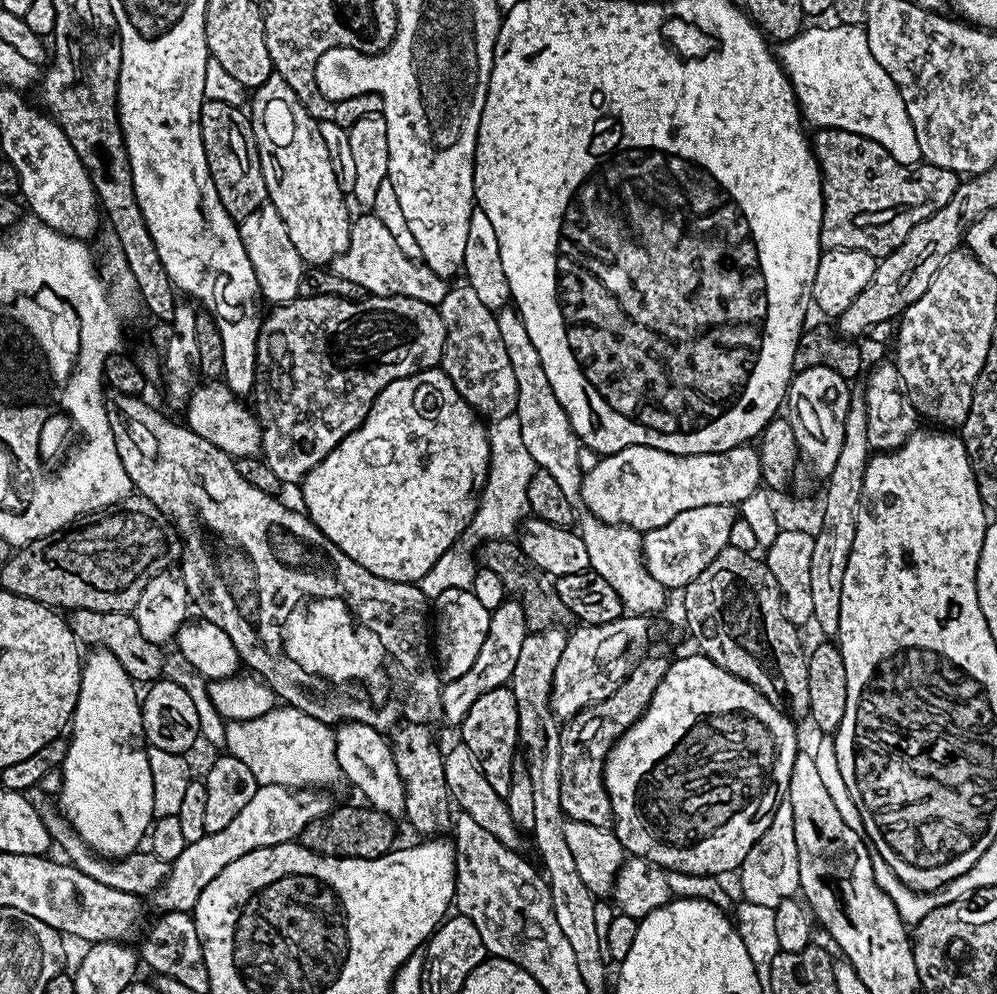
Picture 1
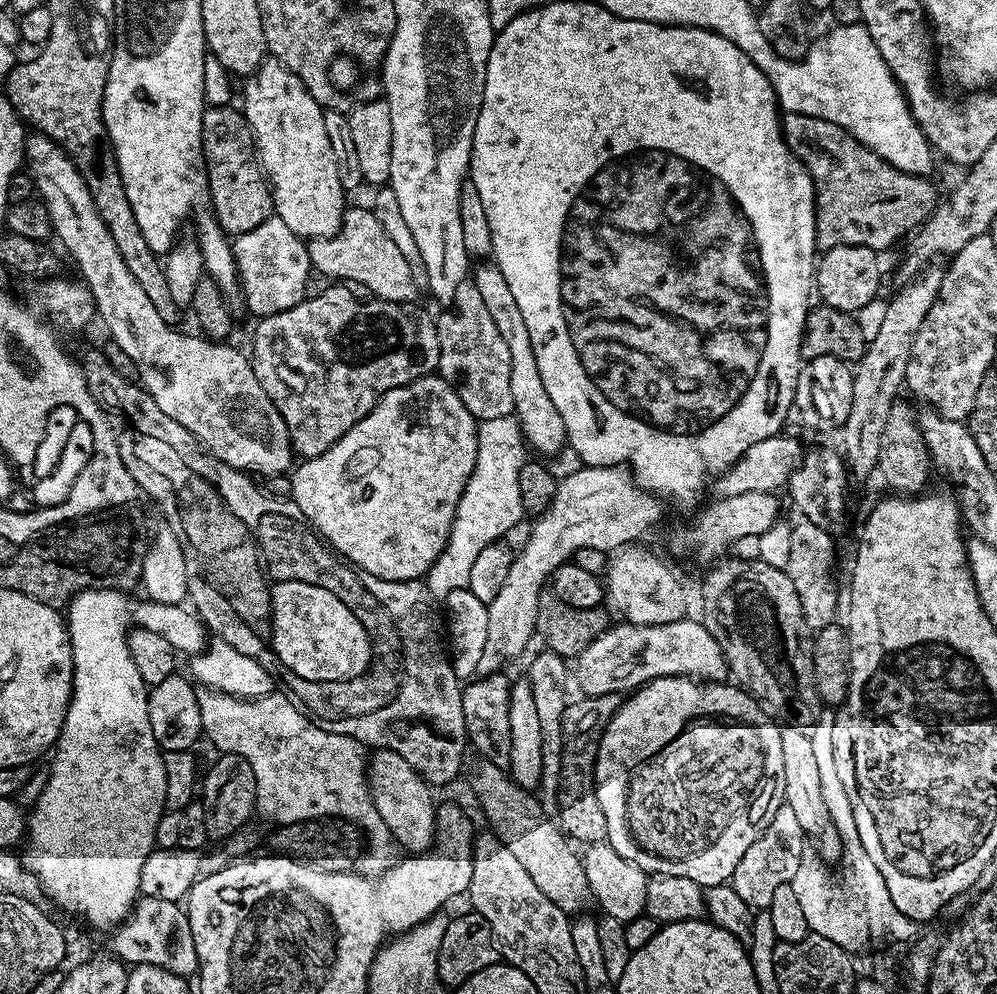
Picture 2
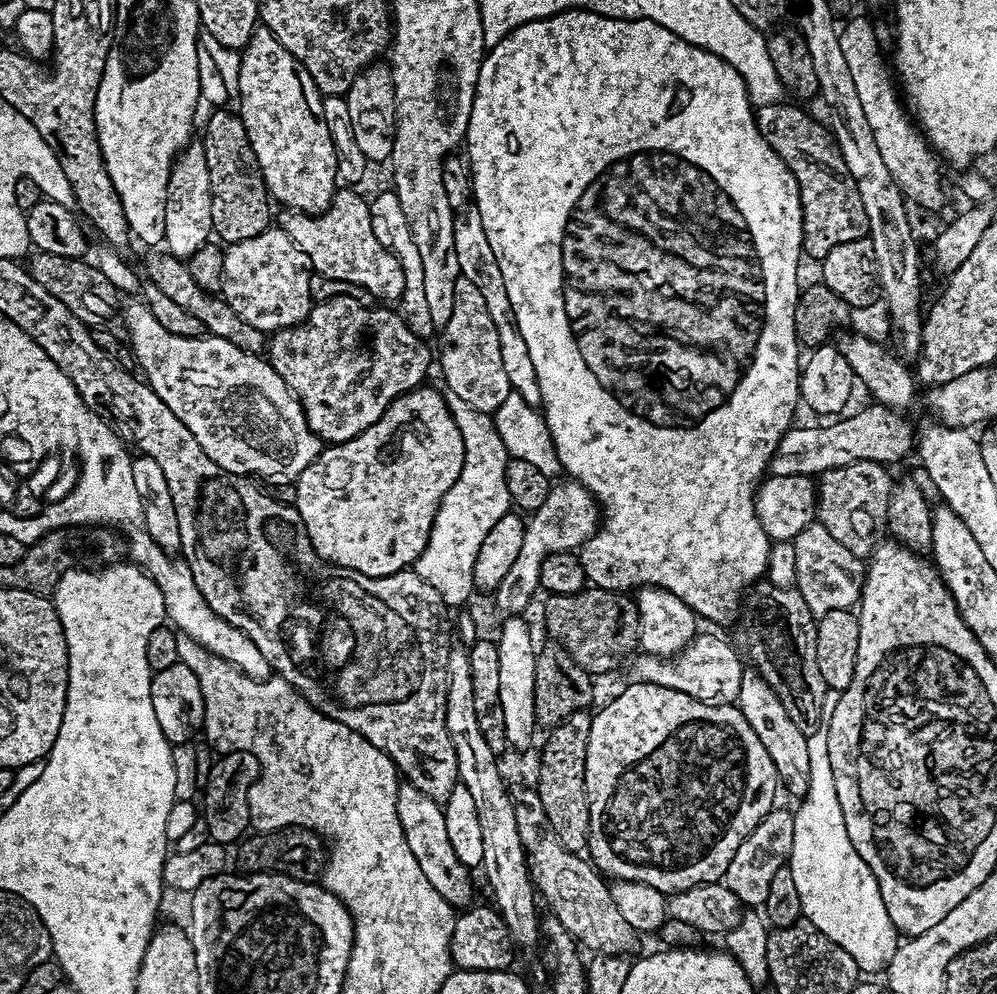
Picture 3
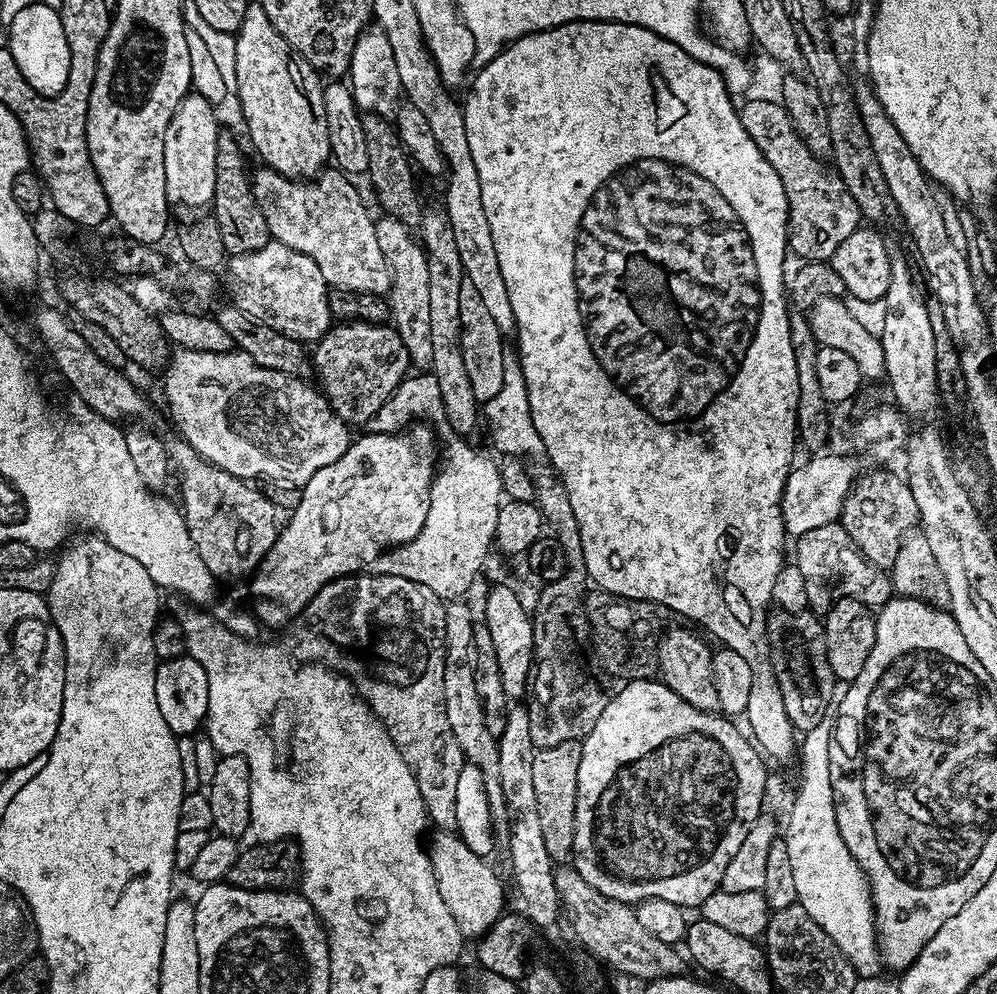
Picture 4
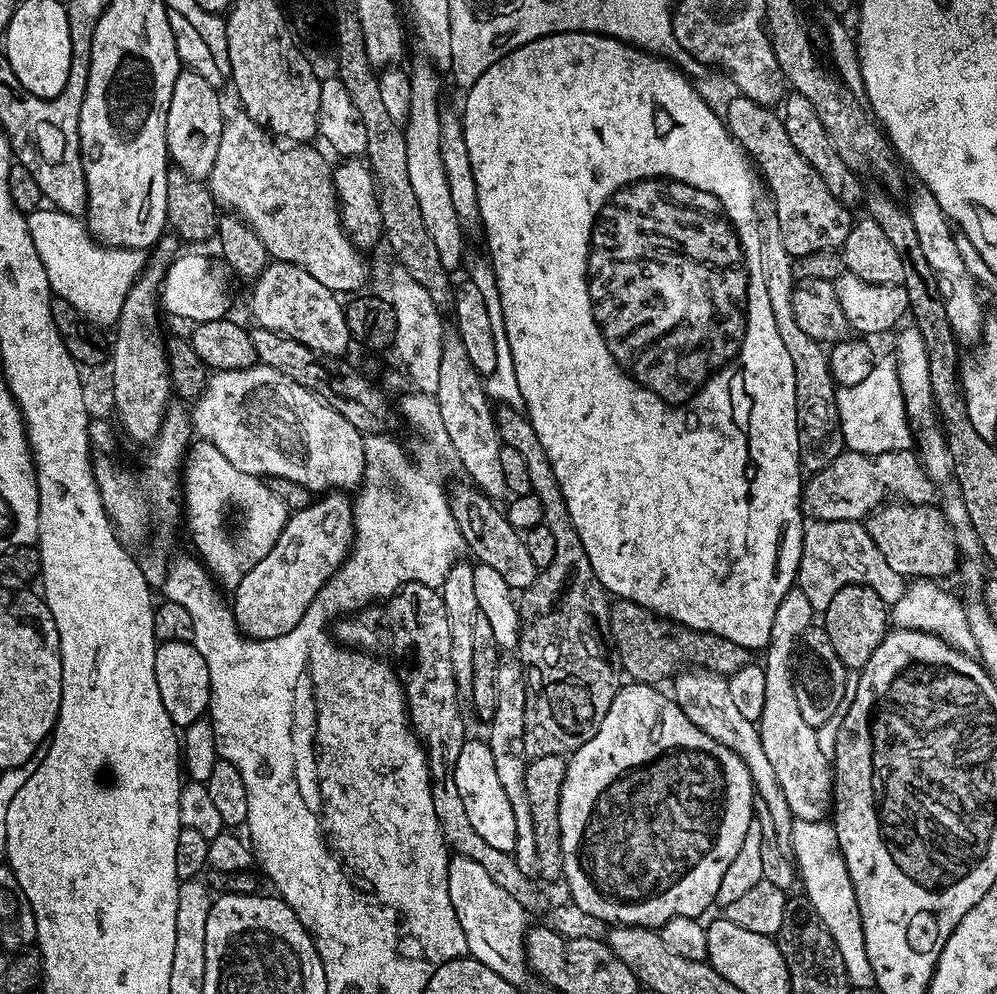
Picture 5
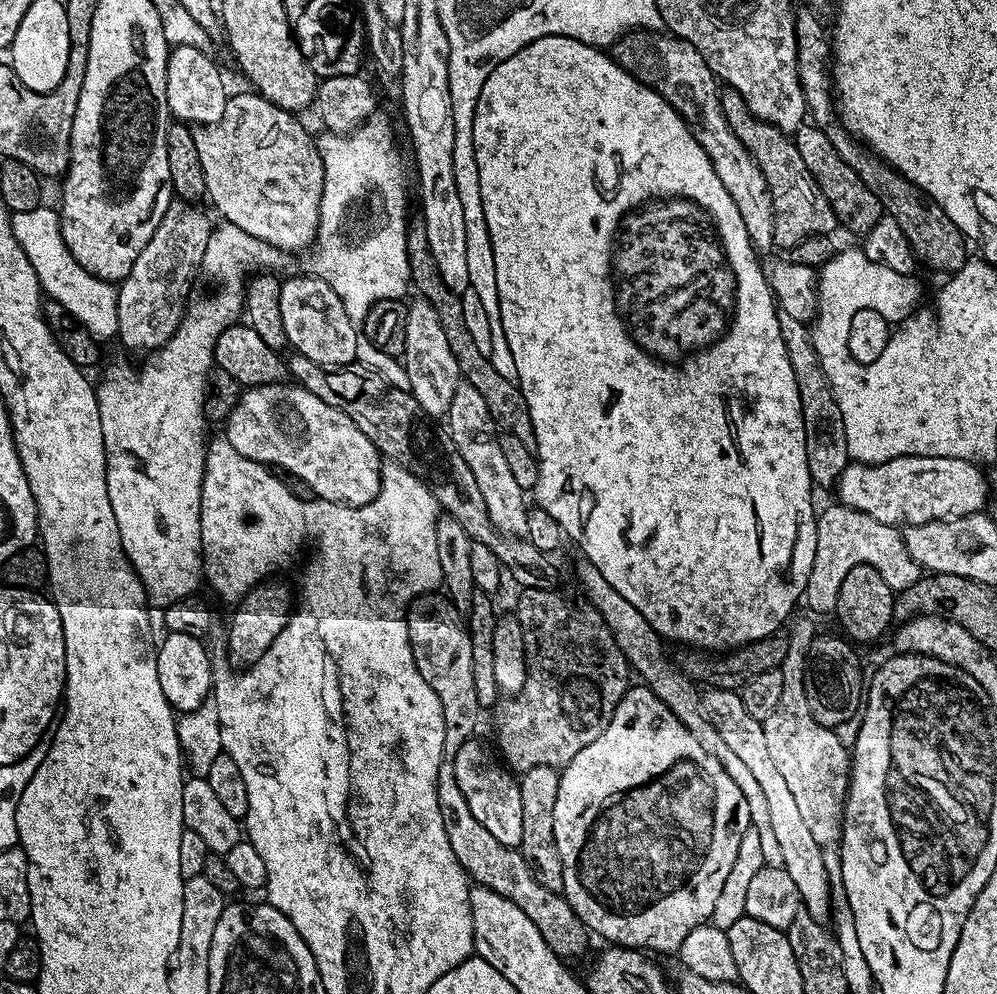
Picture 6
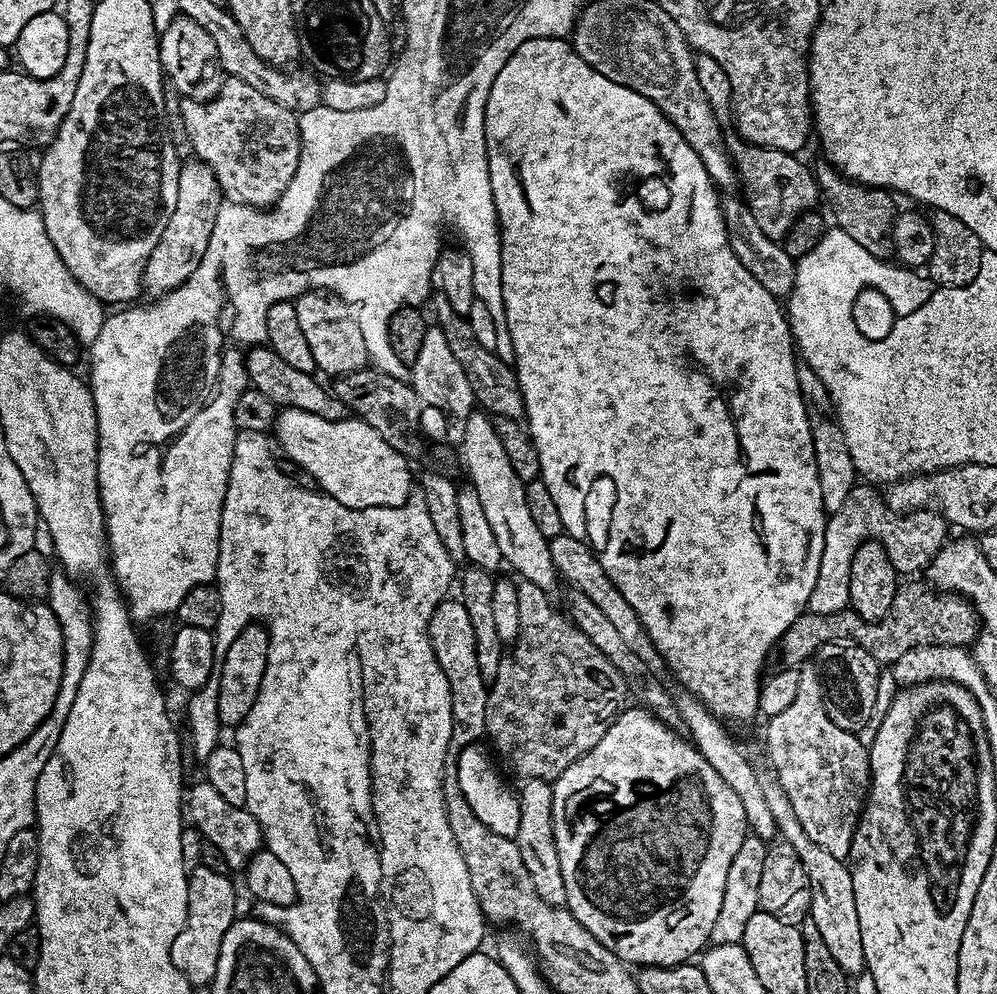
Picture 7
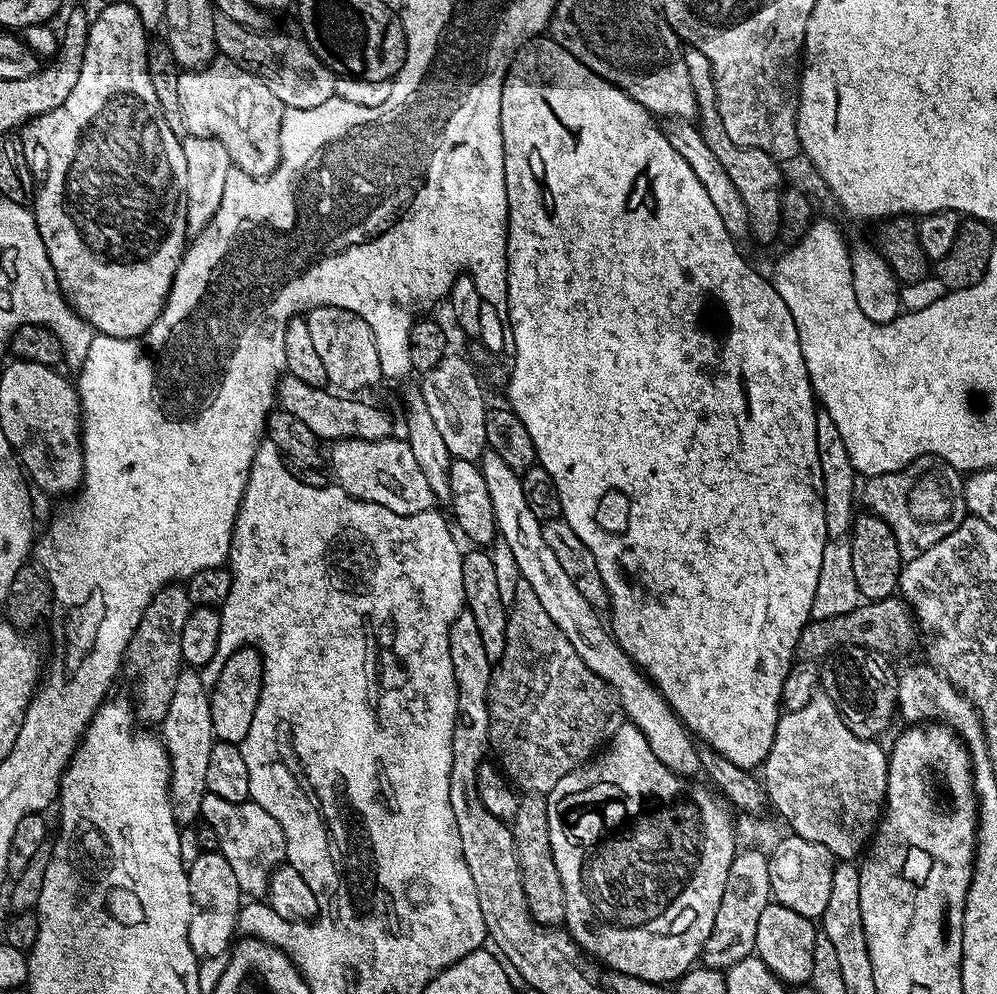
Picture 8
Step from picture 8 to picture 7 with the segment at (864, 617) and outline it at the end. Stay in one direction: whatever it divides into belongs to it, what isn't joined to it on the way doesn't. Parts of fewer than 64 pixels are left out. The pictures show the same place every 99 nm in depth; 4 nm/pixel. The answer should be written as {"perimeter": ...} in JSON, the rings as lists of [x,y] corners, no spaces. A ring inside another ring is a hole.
{"perimeter":[[[912,578],[909,584],[901,583],[894,594],[894,602],[890,602],[890,610],[881,620],[863,620],[851,607],[838,610],[834,614],[814,614],[805,610],[794,622],[790,622],[790,630],[782,634],[778,645],[780,664],[785,668],[800,668],[807,665],[815,657],[816,652],[827,644],[857,644],[874,657],[877,664],[891,666],[902,654],[922,646],[954,646],[963,648],[975,641],[980,631],[980,617],[976,609],[959,594],[945,594],[932,587],[931,583],[920,578]]]}

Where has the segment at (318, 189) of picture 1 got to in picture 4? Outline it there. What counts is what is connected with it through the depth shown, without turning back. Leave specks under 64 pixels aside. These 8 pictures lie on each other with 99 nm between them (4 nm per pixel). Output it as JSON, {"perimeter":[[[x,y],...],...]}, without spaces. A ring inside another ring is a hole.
{"perimeter":[[[258,2],[249,3],[236,38],[236,69],[238,70],[238,90],[235,99],[240,100],[240,112],[244,115],[244,124],[248,127],[248,136],[261,156],[263,163],[275,172],[293,178],[312,178],[329,163],[330,134],[326,130],[326,106],[324,105],[324,89],[319,80],[317,69],[307,64],[296,55],[292,48],[274,30],[270,18],[266,18],[266,10]]]}

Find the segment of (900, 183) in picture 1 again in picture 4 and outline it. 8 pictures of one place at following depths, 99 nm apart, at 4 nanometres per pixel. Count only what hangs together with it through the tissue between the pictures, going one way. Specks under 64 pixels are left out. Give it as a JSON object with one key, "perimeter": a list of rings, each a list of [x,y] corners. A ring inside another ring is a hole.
{"perimeter":[[[745,99],[739,105],[740,121],[750,138],[754,138],[754,146],[762,150],[762,158],[774,166],[774,174],[782,178],[782,190],[786,190],[786,202],[788,203],[788,247],[791,255],[801,256],[804,262],[814,260],[831,261],[834,250],[854,234],[854,230],[861,227],[862,217],[858,202],[850,198],[850,190],[846,190],[844,180],[831,167],[824,168],[825,161],[815,156],[808,149],[806,142],[794,130],[794,122],[790,122],[790,114],[786,114],[783,104],[772,100],[748,100]]]}

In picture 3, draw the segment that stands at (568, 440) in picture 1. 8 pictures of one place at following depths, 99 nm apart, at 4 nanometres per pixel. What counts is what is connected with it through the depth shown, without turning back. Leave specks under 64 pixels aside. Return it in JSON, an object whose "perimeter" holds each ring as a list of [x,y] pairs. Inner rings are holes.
{"perimeter":[[[469,206],[462,212],[455,213],[454,251],[458,254],[460,274],[470,278],[474,286],[478,286],[482,299],[486,302],[486,311],[498,326],[498,342],[502,345],[502,363],[506,369],[506,378],[510,378],[510,386],[532,405],[540,404],[538,390],[538,374],[534,370],[534,361],[530,359],[530,350],[526,350],[526,341],[516,325],[516,319],[510,306],[510,297],[506,295],[506,281],[502,278],[502,270],[498,267],[498,258],[494,258],[494,250],[490,247],[490,238],[486,238],[486,230],[482,230],[482,218],[475,206]]]}

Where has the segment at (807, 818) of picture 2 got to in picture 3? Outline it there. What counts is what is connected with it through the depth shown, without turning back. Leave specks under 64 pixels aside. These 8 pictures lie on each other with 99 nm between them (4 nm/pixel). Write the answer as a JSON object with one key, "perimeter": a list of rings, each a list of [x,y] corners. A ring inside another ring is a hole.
{"perimeter":[[[759,674],[753,675],[750,680],[750,690],[742,691],[736,699],[736,707],[750,722],[754,734],[762,738],[762,746],[766,746],[766,754],[770,754],[770,762],[774,762],[779,783],[795,798],[803,798],[806,790],[810,786],[810,750],[808,749],[808,736],[798,726],[794,726],[794,721],[790,719],[790,714],[780,707],[779,702],[774,699],[770,686],[765,684]]]}

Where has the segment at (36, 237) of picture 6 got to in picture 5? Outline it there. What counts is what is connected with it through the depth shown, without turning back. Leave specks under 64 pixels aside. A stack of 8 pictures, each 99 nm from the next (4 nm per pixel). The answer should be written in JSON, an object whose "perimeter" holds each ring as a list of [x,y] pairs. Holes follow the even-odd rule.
{"perimeter":[[[41,206],[35,212],[27,213],[26,219],[30,238],[34,242],[34,250],[38,250],[42,266],[46,266],[46,274],[53,293],[59,299],[70,302],[70,306],[74,306],[74,310],[81,312],[88,319],[88,323],[97,329],[111,329],[120,316],[122,306],[126,302],[126,294],[146,267],[150,259],[149,253],[142,248],[107,247],[88,231],[88,225],[81,217],[68,216],[51,206]]]}

